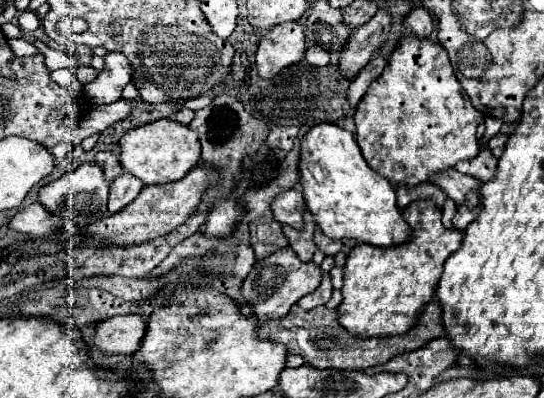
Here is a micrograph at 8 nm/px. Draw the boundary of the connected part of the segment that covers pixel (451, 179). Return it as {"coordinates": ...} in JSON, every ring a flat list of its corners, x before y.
{"coordinates":[[447,169,443,173,437,173,431,177,431,181,435,185,439,185,457,205,467,201,467,195,471,191,481,195,481,185,483,185,479,179,475,179,471,175,463,175,457,169]]}

